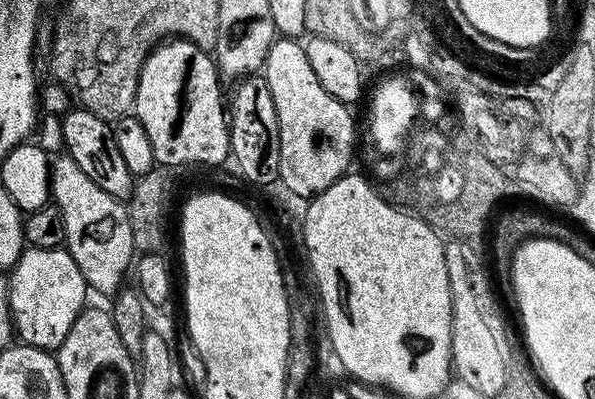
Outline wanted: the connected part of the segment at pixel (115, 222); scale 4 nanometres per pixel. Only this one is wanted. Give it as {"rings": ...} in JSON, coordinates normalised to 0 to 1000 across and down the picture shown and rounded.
{"rings":[[[113,383],[89,396],[86,506],[104,534],[104,554],[111,564],[108,619],[124,644],[124,664],[138,684],[150,722],[156,732],[170,729],[183,744],[193,742],[210,717],[208,687],[217,687],[225,659],[225,622],[222,614],[222,576],[213,516],[203,501],[185,494],[173,479]]]}

